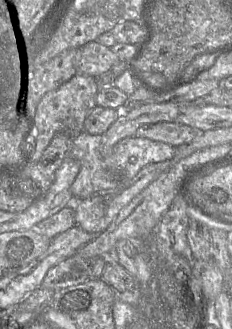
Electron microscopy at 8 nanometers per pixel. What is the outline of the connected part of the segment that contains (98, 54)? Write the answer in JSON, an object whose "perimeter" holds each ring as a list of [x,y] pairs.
{"perimeter":[[[93,41],[79,49],[77,73],[98,78],[120,62],[110,48]]]}

